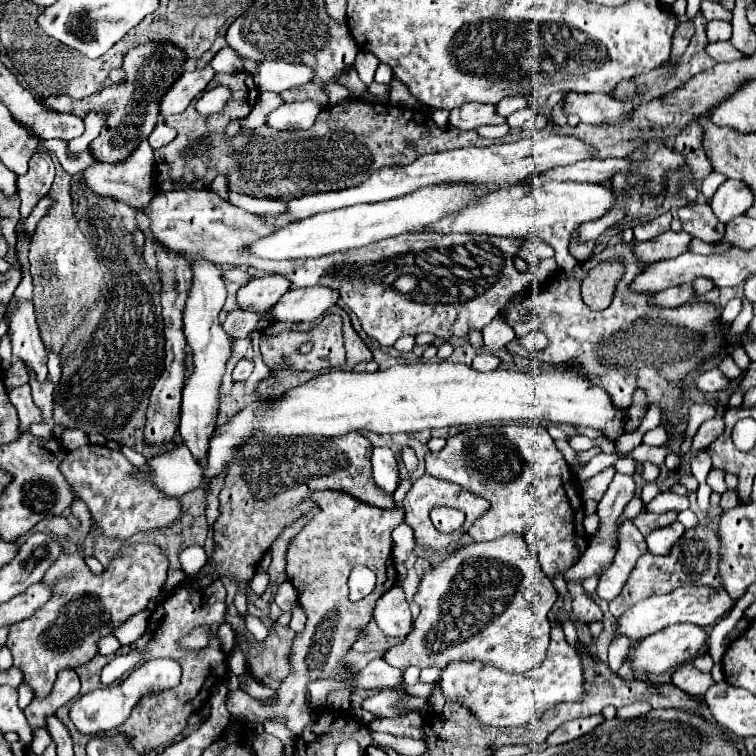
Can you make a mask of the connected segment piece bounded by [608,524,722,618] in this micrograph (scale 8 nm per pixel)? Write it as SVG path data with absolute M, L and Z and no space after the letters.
M698 524L694 528L686 528L684 538L672 546L672 550L666 556L654 556L646 552L644 556L638 558L632 576L624 584L622 592L608 604L608 610L612 608L612 616L618 618L624 614L626 608L636 604L638 600L644 600L652 594L670 594L678 586L712 586L712 588L722 588L720 574L718 574L718 564L720 564L720 538L716 530L708 524Z

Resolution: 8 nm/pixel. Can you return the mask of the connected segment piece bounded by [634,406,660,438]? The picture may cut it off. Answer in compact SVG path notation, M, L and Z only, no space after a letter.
M652 406L652 408L646 412L646 416L644 416L640 428L634 432L634 436L636 436L636 438L642 438L642 434L646 434L646 432L652 430L652 428L656 428L658 424L660 424L660 412L658 412L656 406Z

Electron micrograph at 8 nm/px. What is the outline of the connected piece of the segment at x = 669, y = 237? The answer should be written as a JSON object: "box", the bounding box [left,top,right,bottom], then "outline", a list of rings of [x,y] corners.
{"box":[634,230,692,262],"outline":[[[684,230],[680,232],[664,232],[658,238],[652,238],[648,242],[634,242],[634,252],[638,258],[648,262],[658,260],[670,260],[690,250],[692,236],[688,236]]]}

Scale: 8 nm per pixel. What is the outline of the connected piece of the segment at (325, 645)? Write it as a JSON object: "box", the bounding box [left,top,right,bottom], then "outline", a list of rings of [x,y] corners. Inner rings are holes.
{"box":[226,490,404,734],"outline":[[[324,490],[314,492],[312,500],[318,506],[314,518],[290,540],[286,552],[286,574],[292,586],[298,590],[298,604],[306,614],[306,628],[298,634],[292,642],[290,654],[290,674],[282,680],[278,688],[278,702],[274,706],[262,706],[254,698],[250,698],[244,690],[232,690],[226,696],[226,708],[230,714],[246,720],[246,722],[264,722],[268,718],[282,716],[286,726],[294,734],[302,734],[304,726],[312,722],[312,712],[306,708],[306,692],[312,680],[336,680],[344,682],[346,686],[340,690],[332,690],[328,694],[328,706],[332,710],[346,712],[350,694],[356,686],[348,684],[354,674],[344,664],[344,656],[352,648],[352,644],[364,636],[368,622],[372,620],[372,606],[376,600],[386,592],[384,582],[388,588],[396,584],[396,568],[392,558],[392,530],[404,522],[404,510],[382,510],[372,508],[370,504],[360,502],[358,498],[344,494],[340,490]],[[354,566],[368,566],[376,572],[376,588],[372,594],[358,602],[348,600],[348,576]]]}

